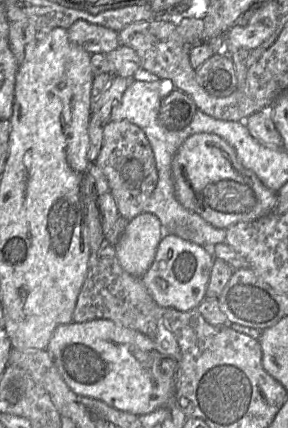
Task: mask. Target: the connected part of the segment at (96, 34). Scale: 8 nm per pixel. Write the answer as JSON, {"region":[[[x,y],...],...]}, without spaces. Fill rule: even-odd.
{"region":[[[85,20],[75,21],[67,28],[70,42],[82,47],[91,55],[107,54],[120,46],[118,32]]]}

